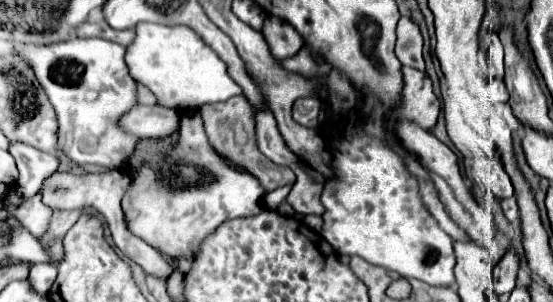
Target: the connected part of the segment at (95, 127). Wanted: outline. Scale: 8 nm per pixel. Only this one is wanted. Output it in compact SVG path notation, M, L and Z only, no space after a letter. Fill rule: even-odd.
M74 38L74 40L54 42L54 44L24 44L16 48L16 54L22 60L26 60L36 80L44 88L50 104L56 110L58 148L82 166L96 164L96 166L106 166L106 168L120 168L120 164L134 152L134 146L138 142L138 138L126 136L126 132L122 132L116 126L118 116L122 116L132 106L136 106L136 82L132 80L124 62L126 48L102 38L84 38L84 40Z

